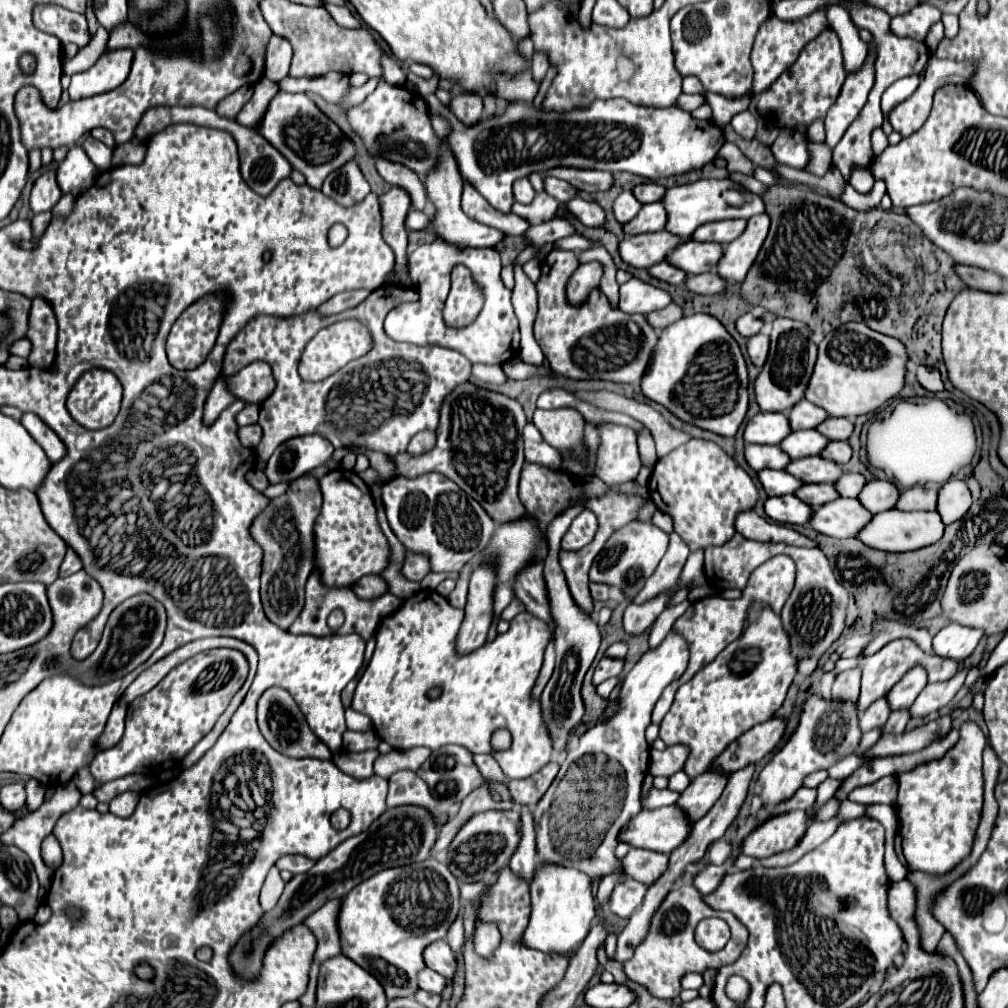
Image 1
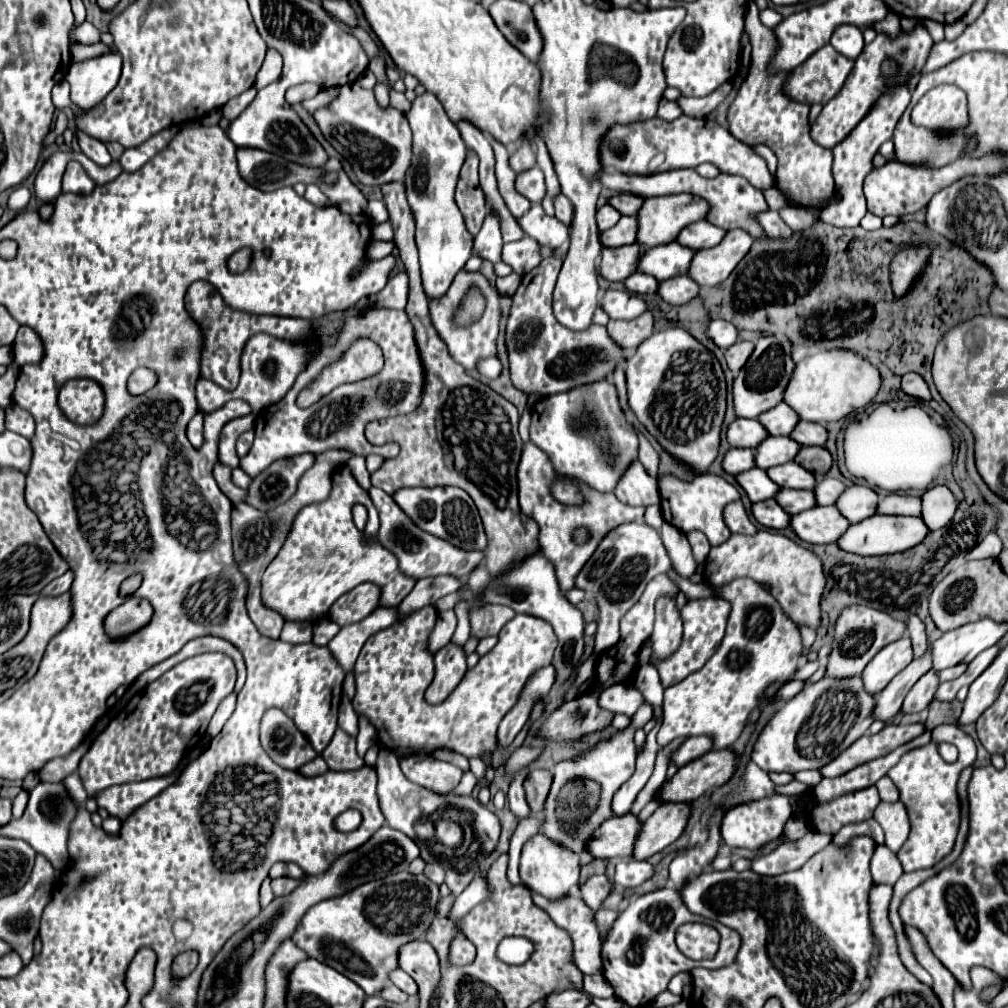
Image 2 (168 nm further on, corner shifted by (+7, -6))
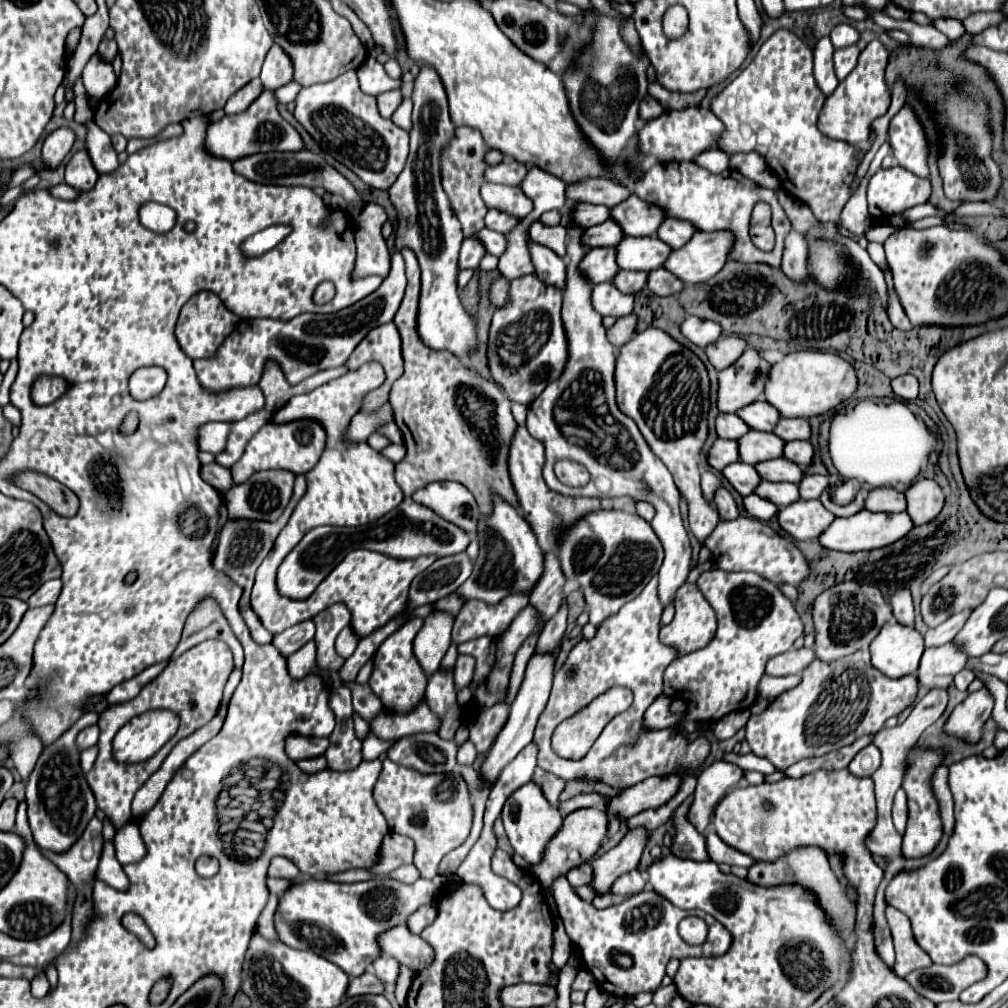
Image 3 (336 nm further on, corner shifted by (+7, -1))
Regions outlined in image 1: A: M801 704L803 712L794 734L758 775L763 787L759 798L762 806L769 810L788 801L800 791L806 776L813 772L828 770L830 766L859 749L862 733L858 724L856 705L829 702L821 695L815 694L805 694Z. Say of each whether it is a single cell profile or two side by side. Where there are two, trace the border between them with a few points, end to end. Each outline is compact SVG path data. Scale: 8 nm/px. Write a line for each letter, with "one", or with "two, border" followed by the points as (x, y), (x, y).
A: one

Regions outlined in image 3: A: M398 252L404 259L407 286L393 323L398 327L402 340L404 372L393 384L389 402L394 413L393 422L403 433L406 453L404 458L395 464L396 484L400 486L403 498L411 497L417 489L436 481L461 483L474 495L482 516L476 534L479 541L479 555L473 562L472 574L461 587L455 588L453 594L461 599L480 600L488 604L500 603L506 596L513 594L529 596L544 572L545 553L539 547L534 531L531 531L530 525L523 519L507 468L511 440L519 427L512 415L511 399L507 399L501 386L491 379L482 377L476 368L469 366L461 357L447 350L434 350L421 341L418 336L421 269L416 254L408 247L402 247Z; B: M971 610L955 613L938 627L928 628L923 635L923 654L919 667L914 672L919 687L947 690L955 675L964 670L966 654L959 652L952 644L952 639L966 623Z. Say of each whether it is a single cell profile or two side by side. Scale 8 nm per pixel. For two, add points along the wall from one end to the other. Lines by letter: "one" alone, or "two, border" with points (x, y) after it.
A: two, border (519, 509), (496, 496), (493, 499), (493, 508), (489, 516), (482, 517)
B: two, border (951, 642), (948, 641), (939, 646), (924, 649)

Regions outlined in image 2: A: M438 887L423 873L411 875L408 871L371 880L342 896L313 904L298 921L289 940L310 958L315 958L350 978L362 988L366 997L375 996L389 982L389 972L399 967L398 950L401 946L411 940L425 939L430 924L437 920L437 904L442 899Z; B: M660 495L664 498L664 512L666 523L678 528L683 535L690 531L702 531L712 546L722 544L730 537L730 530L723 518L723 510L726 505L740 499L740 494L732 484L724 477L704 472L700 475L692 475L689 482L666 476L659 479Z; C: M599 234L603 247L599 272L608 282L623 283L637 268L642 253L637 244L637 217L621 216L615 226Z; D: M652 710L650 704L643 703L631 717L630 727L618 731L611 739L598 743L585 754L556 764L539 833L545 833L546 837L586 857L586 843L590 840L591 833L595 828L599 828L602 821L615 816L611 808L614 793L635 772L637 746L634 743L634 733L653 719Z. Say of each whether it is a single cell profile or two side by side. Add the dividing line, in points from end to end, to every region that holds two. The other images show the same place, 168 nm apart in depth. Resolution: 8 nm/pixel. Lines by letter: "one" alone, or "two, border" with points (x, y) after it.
A: one
B: one
C: two, border (636, 243), (629, 243), (618, 247), (603, 247)
D: one

